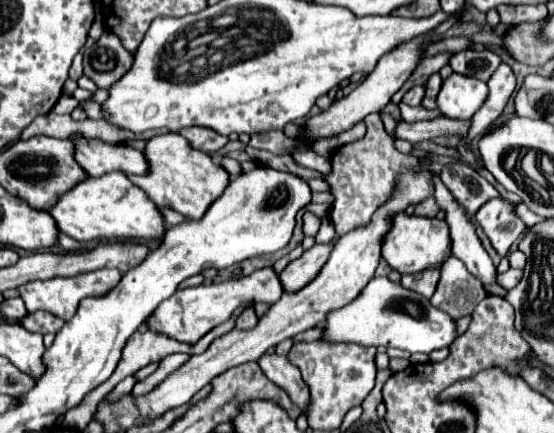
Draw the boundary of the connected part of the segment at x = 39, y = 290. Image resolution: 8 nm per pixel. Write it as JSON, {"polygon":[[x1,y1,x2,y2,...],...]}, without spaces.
{"polygon":[[99,269,99,271,91,271,91,273,83,273,77,277,67,277,67,279,51,279,51,281,33,281,27,285,19,287,19,295,25,301,27,311,39,311,45,309,49,313,53,313,55,317,69,321,81,299,85,297,101,297,105,293,111,291,111,287,115,287,121,281,121,273,117,269]]}

